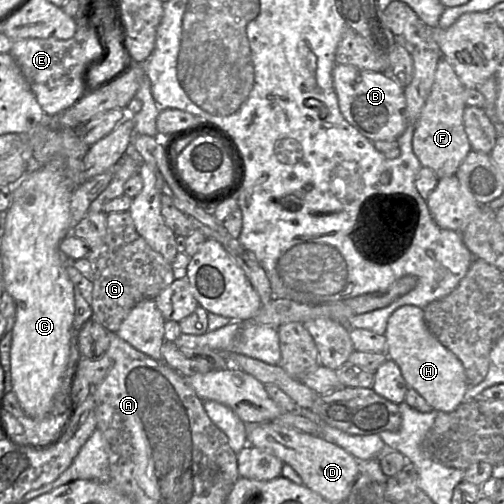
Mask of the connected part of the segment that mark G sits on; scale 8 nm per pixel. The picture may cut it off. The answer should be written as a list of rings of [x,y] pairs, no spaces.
[[[128,211],[111,212],[107,214],[106,235],[98,247],[90,249],[87,258],[91,263],[94,281],[92,291],[93,318],[108,332],[116,333],[129,312],[141,301],[155,299],[158,294],[168,287],[174,280],[172,263],[155,250],[141,237]]]

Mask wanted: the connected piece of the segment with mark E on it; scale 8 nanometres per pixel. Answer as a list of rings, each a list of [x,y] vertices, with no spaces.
[[[80,8],[77,17],[78,29],[75,35],[68,40],[56,38],[29,38],[13,42],[11,55],[19,65],[25,79],[37,102],[47,116],[56,115],[75,104],[85,93],[89,94],[92,90],[90,84],[90,73],[101,65],[106,57],[107,44],[104,38],[102,26],[98,20],[83,22],[80,16]]]

